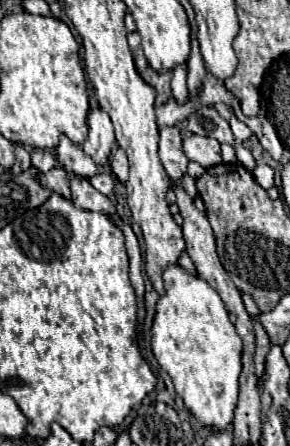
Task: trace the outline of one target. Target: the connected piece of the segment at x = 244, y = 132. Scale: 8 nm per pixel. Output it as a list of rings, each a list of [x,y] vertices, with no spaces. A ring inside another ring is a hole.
[[[231,110],[231,130],[233,130],[233,134],[235,134],[235,138],[239,140],[239,142],[245,142],[248,138],[251,138],[253,136],[253,132],[251,132],[251,128],[249,126],[245,126],[241,120],[237,120],[237,116],[235,116],[235,112]]]

